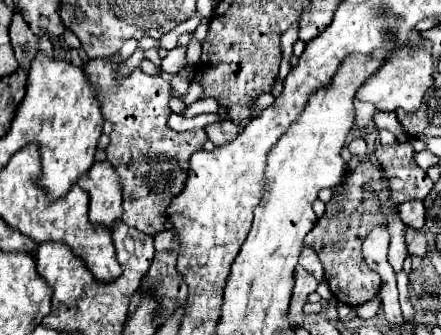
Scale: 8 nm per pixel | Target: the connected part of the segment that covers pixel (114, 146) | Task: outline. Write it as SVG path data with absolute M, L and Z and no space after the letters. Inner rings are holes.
M92 59L84 65L84 75L88 75L88 81L94 85L96 95L100 99L102 115L114 125L106 153L108 163L114 167L124 191L122 221L142 233L156 235L160 231L160 217L164 217L166 207L184 189L190 155L200 151L208 137L204 131L176 133L168 129L166 119L172 113L168 109L168 81L150 77L136 69L128 79L122 79L118 87L116 79L110 75L114 71L116 63L110 63L106 59ZM150 163L152 169L156 167L156 163L162 163L164 173L150 173Z

